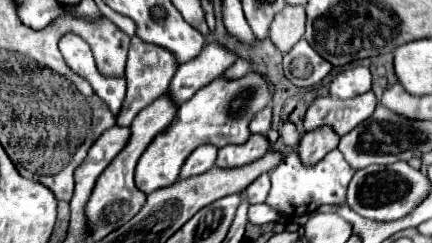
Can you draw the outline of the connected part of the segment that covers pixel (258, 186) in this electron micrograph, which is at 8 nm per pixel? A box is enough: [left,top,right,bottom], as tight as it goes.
[246,174,270,204]

